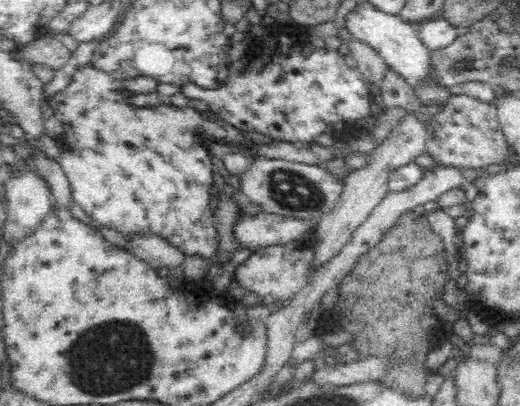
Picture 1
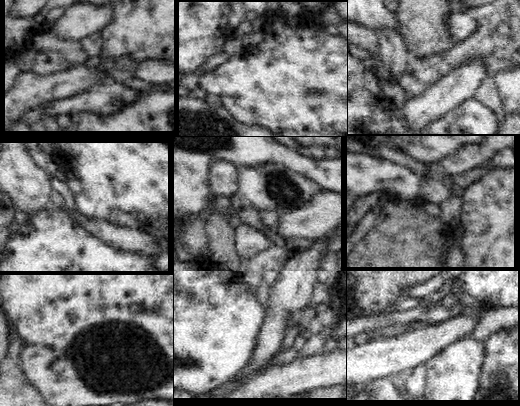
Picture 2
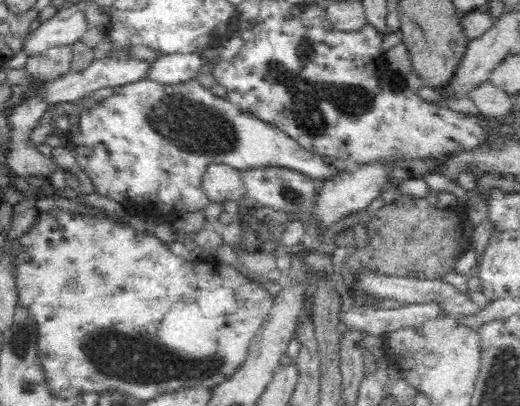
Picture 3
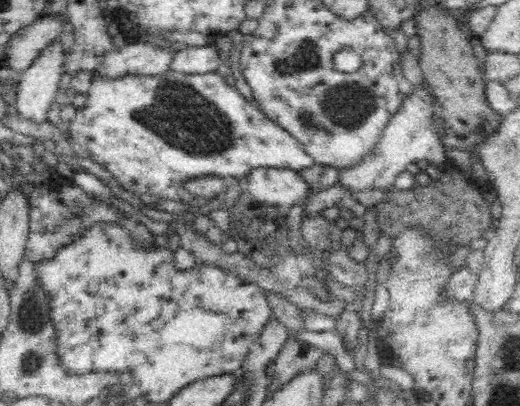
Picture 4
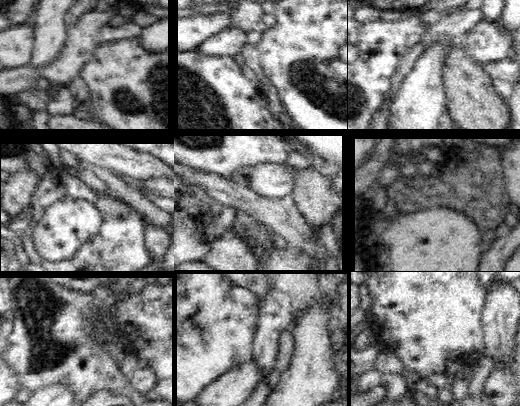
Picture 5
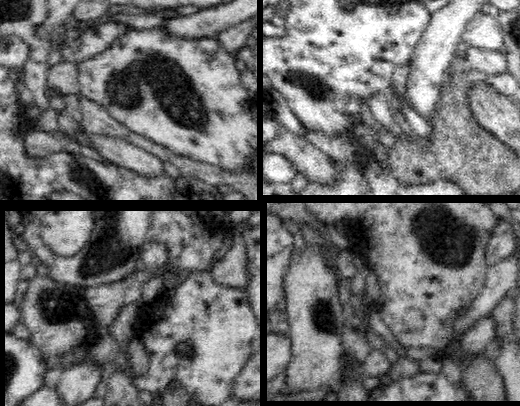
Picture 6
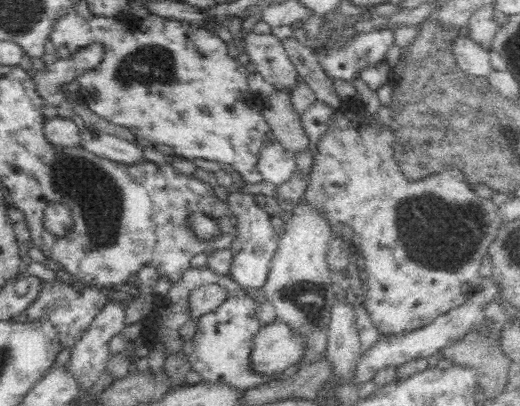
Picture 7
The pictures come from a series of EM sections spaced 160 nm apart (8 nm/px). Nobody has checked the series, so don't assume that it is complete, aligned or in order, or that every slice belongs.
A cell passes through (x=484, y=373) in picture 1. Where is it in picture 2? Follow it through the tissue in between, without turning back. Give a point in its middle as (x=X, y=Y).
(x=452, y=378)

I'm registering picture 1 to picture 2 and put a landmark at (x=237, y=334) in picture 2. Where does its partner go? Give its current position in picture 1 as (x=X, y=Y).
(x=238, y=342)

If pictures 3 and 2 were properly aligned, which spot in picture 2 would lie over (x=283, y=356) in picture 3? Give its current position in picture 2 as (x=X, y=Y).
(x=282, y=348)

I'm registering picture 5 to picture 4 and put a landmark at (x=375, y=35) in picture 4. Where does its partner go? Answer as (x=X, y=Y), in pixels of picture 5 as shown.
(x=376, y=28)

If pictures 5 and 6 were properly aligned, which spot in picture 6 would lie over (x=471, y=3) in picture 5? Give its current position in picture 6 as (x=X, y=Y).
(x=472, y=1)

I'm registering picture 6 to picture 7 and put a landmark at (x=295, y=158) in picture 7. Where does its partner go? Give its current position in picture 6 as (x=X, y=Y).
(x=297, y=149)

